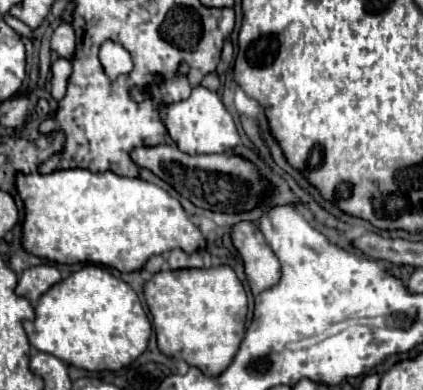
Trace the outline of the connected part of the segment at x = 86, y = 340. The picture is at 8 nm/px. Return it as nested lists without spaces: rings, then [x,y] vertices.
[[[87,265],[53,285],[35,307],[35,319],[25,327],[29,343],[87,371],[119,371],[147,351],[151,323],[137,293],[113,271]]]

